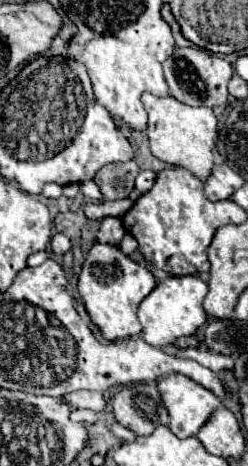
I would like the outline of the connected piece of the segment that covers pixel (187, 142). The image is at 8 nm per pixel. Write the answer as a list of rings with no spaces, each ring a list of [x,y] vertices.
[[[148,92],[142,94],[142,102],[148,112],[148,140],[152,154],[166,164],[190,170],[204,182],[214,166],[212,150],[216,146],[216,134],[218,134],[218,120],[212,108],[186,106],[172,96],[160,98]]]

